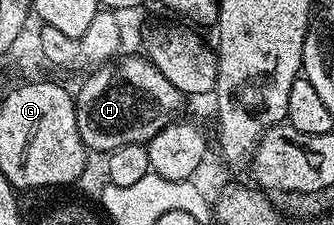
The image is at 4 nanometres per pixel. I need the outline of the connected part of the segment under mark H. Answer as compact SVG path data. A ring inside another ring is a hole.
M144 54L124 55L91 72L85 84L76 88L79 137L90 152L108 153L123 145L148 144L168 123L178 118L177 110L183 102L181 91L175 89Z

